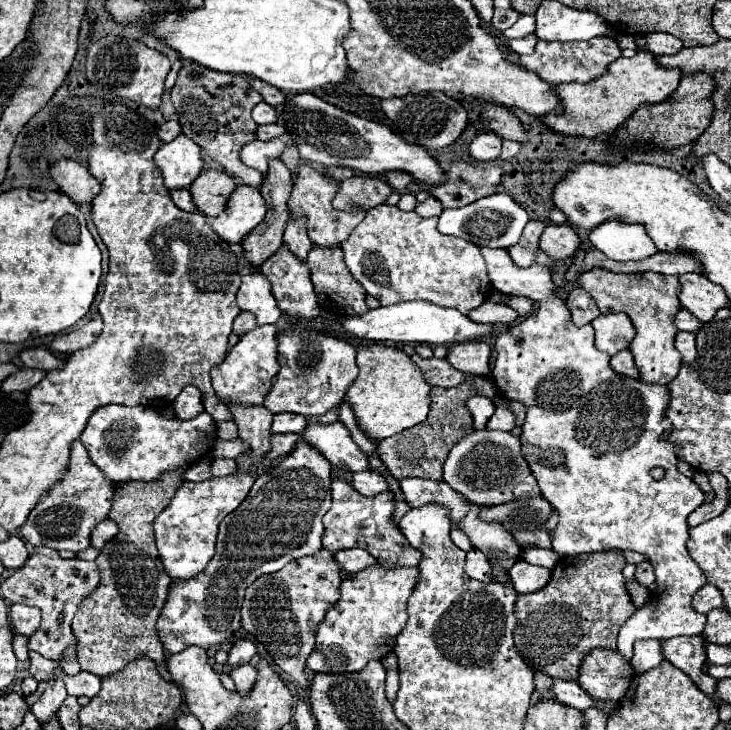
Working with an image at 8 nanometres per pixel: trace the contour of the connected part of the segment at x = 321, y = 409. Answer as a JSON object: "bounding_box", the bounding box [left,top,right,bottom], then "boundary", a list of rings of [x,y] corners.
{"bounding_box":[265,330,357,416],"boundary":[[[313,330],[283,332],[277,342],[277,362],[281,368],[269,394],[265,396],[265,408],[269,408],[273,414],[293,412],[303,416],[319,416],[343,402],[347,388],[357,376],[357,350],[351,344]]]}

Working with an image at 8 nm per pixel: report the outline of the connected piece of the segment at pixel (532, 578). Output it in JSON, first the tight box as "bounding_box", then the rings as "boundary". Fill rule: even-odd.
{"bounding_box":[509,560,551,594],"boundary":[[[519,560],[509,570],[509,576],[511,576],[513,588],[519,594],[527,594],[527,592],[537,592],[539,588],[543,588],[551,580],[551,570],[547,570],[543,566],[527,564],[525,560]]]}

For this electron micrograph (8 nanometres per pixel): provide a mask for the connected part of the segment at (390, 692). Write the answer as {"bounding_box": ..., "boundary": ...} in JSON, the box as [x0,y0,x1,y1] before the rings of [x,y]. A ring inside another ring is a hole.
{"bounding_box":[385,668,399,704],"boundary":[[[397,668],[387,670],[387,680],[385,682],[387,682],[387,688],[385,688],[387,700],[393,704],[395,696],[397,696],[397,690],[399,690],[399,672],[397,672]]]}

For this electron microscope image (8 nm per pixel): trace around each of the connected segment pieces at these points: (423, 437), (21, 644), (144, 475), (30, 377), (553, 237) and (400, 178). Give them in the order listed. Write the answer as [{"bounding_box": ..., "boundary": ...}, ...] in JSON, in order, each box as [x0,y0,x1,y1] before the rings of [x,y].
[{"bounding_box":[377,374,477,480],"boundary":[[[469,374],[459,386],[453,388],[433,388],[431,392],[431,410],[425,422],[419,426],[413,426],[409,430],[403,430],[395,436],[389,436],[381,442],[377,442],[379,456],[385,462],[387,470],[391,472],[393,478],[403,480],[407,476],[417,476],[417,478],[429,478],[429,480],[441,480],[441,468],[443,462],[449,454],[449,450],[467,434],[471,434],[473,428],[473,418],[465,406],[465,402],[477,394],[473,388],[473,374]]]},{"bounding_box":[13,634,29,662],"boundary":[[[21,634],[13,636],[13,652],[17,656],[17,660],[27,662],[29,660],[29,648],[27,648],[27,638],[23,638]]]},{"bounding_box":[81,404,215,484],"boundary":[[[111,404],[89,416],[81,442],[93,464],[99,466],[113,484],[129,480],[151,482],[163,472],[185,472],[191,464],[201,460],[201,456],[211,452],[215,444],[215,422],[207,412],[201,412],[191,420],[169,420],[147,406],[129,408]]]},{"bounding_box":[1,368,45,392],"boundary":[[[21,368],[19,372],[11,374],[3,384],[1,390],[3,392],[27,392],[29,388],[33,388],[35,384],[39,384],[43,380],[45,372],[43,370],[31,370],[31,368]]]},{"bounding_box":[539,224,581,262],"boundary":[[[549,224],[541,236],[539,248],[555,262],[565,262],[573,258],[581,246],[581,238],[571,226],[557,226]]]},{"bounding_box":[385,172,413,190],"boundary":[[[387,172],[385,178],[393,190],[405,190],[405,186],[413,180],[411,176],[407,176],[407,172]]]}]

